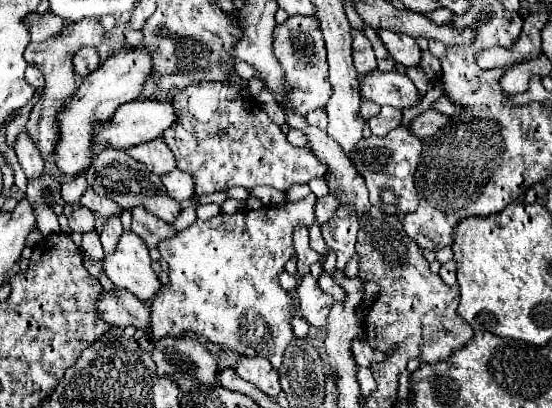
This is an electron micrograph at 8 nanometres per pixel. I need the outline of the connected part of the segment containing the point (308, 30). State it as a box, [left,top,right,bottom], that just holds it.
[275,16,333,116]

